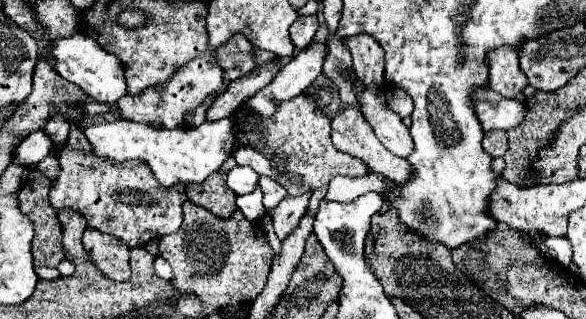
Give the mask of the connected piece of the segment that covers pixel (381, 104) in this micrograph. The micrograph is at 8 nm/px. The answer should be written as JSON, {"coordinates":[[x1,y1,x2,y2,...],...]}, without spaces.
{"coordinates":[[364,89,360,93,362,113,372,125,380,143,394,155,408,159,414,153,414,141,402,119,388,109,384,93,380,89]]}

